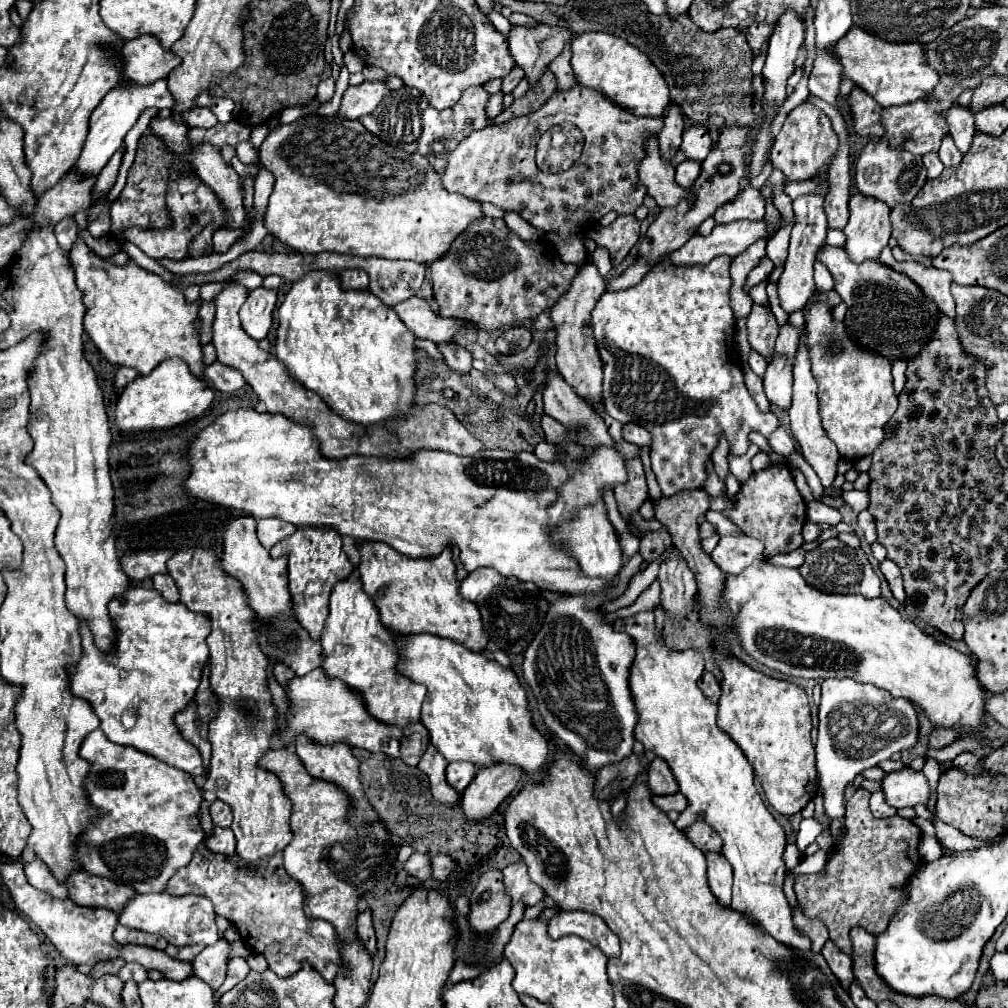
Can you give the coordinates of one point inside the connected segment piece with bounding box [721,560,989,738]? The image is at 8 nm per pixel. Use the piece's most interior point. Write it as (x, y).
(787, 625)

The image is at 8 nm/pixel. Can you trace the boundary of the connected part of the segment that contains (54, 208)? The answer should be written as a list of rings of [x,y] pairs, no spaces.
[[[73,172],[63,176],[53,188],[39,196],[35,224],[57,224],[59,220],[85,210],[91,204],[91,188],[97,178],[83,180]]]

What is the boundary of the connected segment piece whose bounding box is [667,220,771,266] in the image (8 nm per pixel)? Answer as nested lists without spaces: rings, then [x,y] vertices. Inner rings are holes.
[[[731,222],[731,224],[719,224],[713,228],[709,236],[695,234],[689,238],[685,246],[675,250],[671,256],[667,256],[677,266],[689,266],[689,264],[707,264],[715,256],[731,256],[735,258],[741,254],[747,246],[757,242],[759,238],[769,238],[771,232],[767,232],[767,222]]]

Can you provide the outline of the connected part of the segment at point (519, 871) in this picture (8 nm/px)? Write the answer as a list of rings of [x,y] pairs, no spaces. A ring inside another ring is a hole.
[[[525,862],[509,864],[503,870],[503,882],[505,882],[507,894],[513,896],[513,904],[525,902],[527,906],[533,906],[545,896],[543,888],[539,888],[535,882],[531,882]]]

